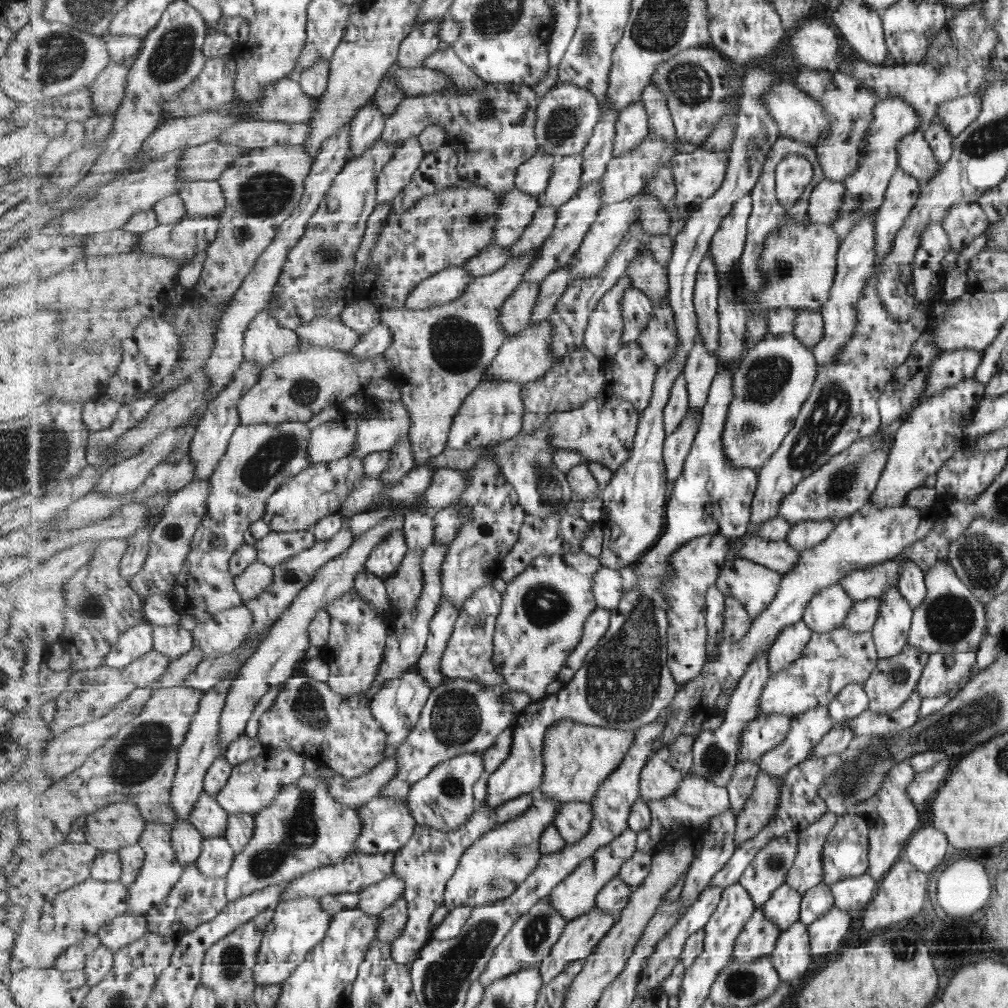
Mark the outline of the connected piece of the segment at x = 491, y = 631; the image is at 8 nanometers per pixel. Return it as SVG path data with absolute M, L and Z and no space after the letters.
M494 585L484 586L468 598L456 622L447 651L441 660L441 670L446 679L463 678L483 682L486 685L507 687L505 677L497 672L497 666L493 663L496 620L501 611L502 593Z

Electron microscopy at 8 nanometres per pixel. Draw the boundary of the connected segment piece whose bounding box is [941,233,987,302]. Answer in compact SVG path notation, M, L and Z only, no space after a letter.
M982 233L959 252L961 254L955 261L955 267L944 275L944 281L941 284L941 300L949 302L961 297L966 292L966 282L969 280L966 276L966 270L969 259L985 248L985 241L987 241L987 236Z

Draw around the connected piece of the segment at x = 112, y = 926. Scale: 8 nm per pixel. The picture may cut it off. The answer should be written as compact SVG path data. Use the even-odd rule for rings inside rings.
M127 913L113 919L110 924L101 928L97 936L101 939L102 944L116 952L145 936L149 931L147 922L146 915Z

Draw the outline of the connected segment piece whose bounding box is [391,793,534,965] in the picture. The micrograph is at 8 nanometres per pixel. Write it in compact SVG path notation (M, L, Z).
M533 793L519 796L496 809L487 811L487 806L477 805L472 818L459 830L445 832L431 827L417 825L409 842L400 848L395 855L394 874L406 884L404 897L408 902L408 922L403 935L392 944L392 957L399 964L413 963L431 939L431 919L433 913L444 905L444 896L449 879L456 873L458 864L468 848L477 842L483 833L497 828L500 824L526 813L533 804Z

